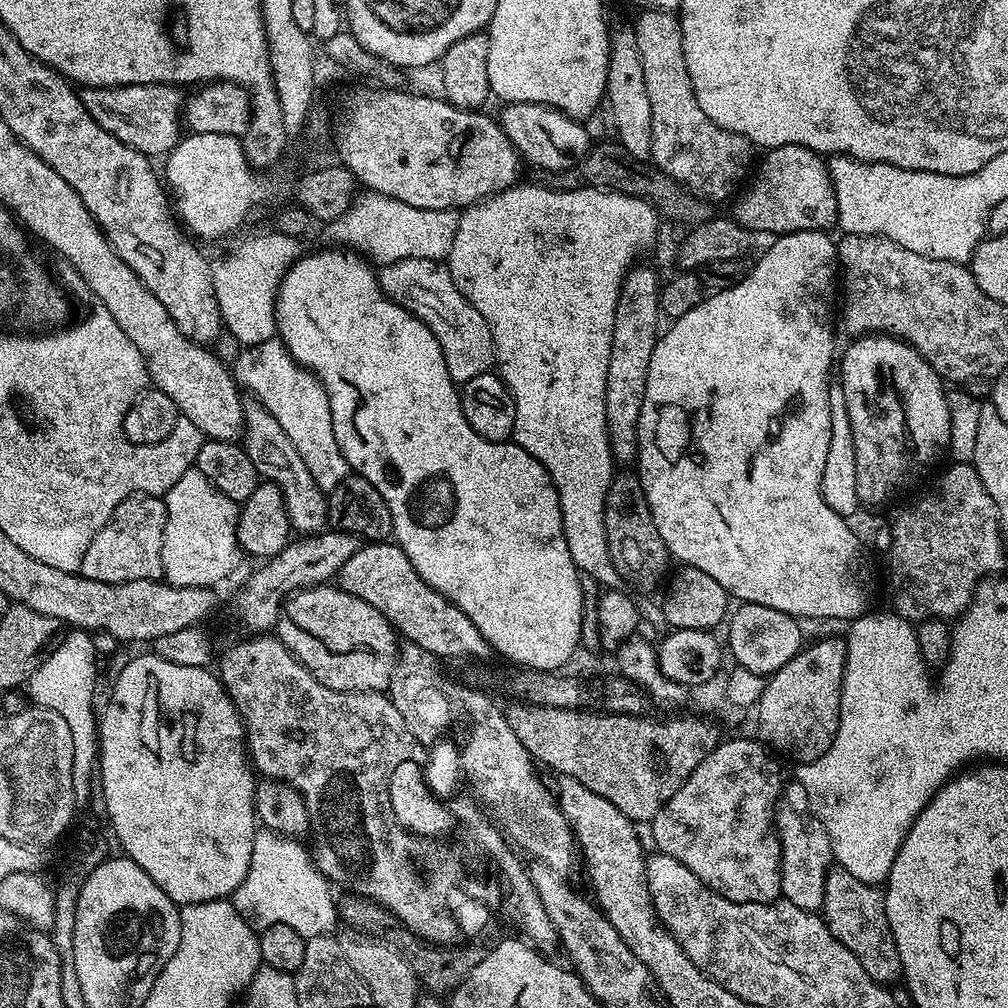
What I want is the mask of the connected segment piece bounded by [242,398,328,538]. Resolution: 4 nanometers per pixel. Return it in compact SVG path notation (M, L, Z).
M254 398L244 400L242 447L261 477L282 490L291 531L304 538L325 531L328 524L327 495L320 489L318 482L314 482L310 470L306 470L306 462L302 462L298 450L294 450L294 442L290 442L282 426L278 426L278 418L274 418L274 414L270 414L270 410L263 408Z

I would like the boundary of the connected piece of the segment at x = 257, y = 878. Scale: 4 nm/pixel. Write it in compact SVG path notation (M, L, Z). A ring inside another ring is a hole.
M267 830L257 831L250 854L250 870L246 870L246 878L242 878L238 890L230 897L238 914L242 914L244 921L253 928L259 930L266 926L285 924L307 938L329 935L333 931L332 927L338 924L338 904L334 896L332 900L330 881L312 863L309 849L300 844L303 843L299 839L290 836L279 836Z

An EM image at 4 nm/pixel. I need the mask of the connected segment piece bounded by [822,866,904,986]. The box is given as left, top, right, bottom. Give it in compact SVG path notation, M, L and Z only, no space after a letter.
M832 866L825 879L825 896L822 907L824 925L862 962L862 970L874 978L874 982L892 986L895 980L901 979L904 967L898 954L898 946L894 942L894 934L890 930L890 922L886 918L884 893L879 887L858 882L850 870Z

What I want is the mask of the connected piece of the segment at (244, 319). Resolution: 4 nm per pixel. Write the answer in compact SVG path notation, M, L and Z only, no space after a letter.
M273 230L261 236L252 236L232 248L220 261L212 264L214 294L218 298L220 318L227 335L237 345L251 346L273 339L277 335L276 295L280 280L290 270L290 266L300 259L301 241L284 232Z

